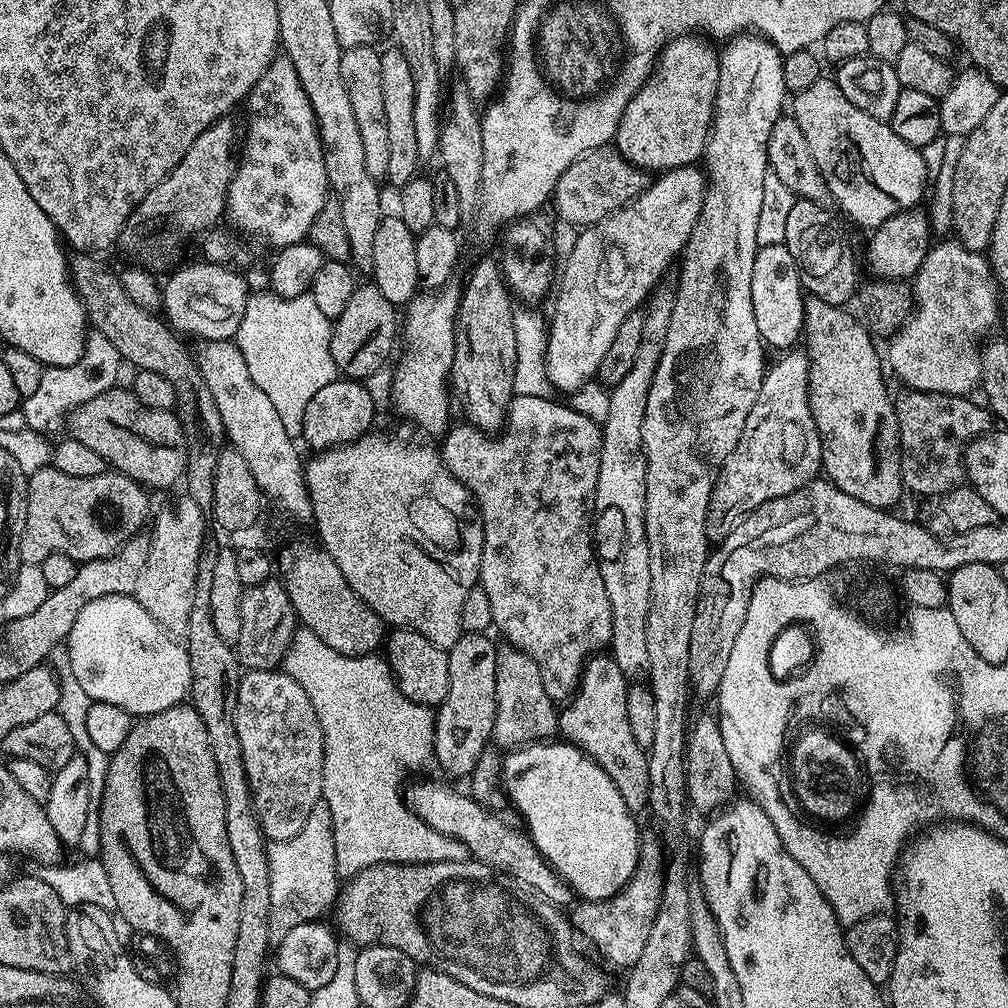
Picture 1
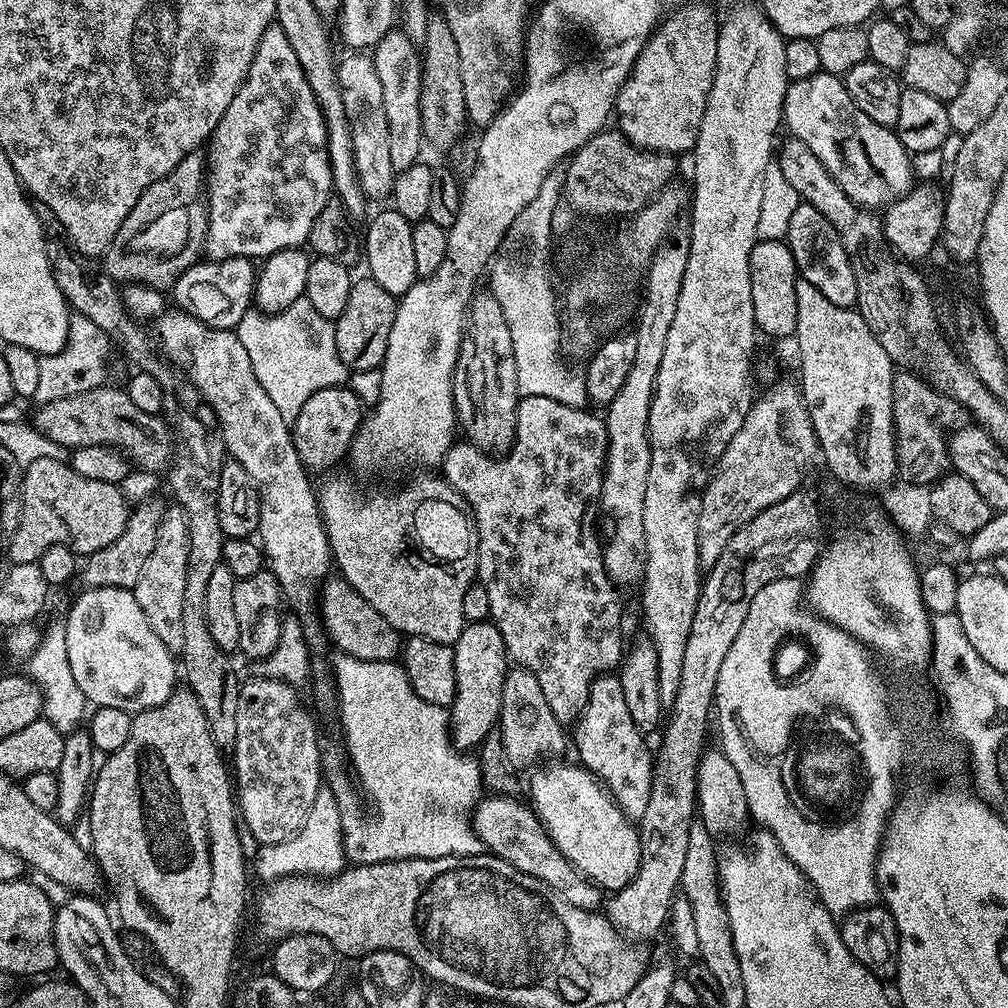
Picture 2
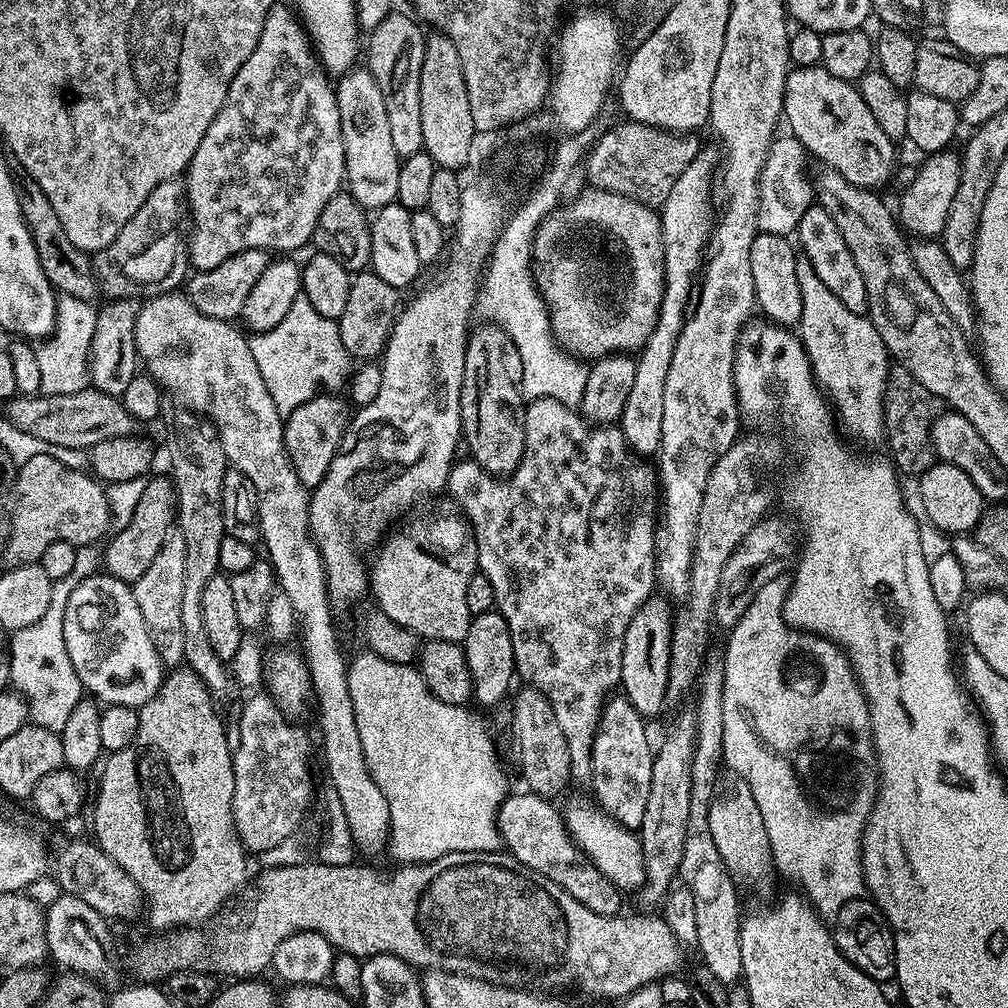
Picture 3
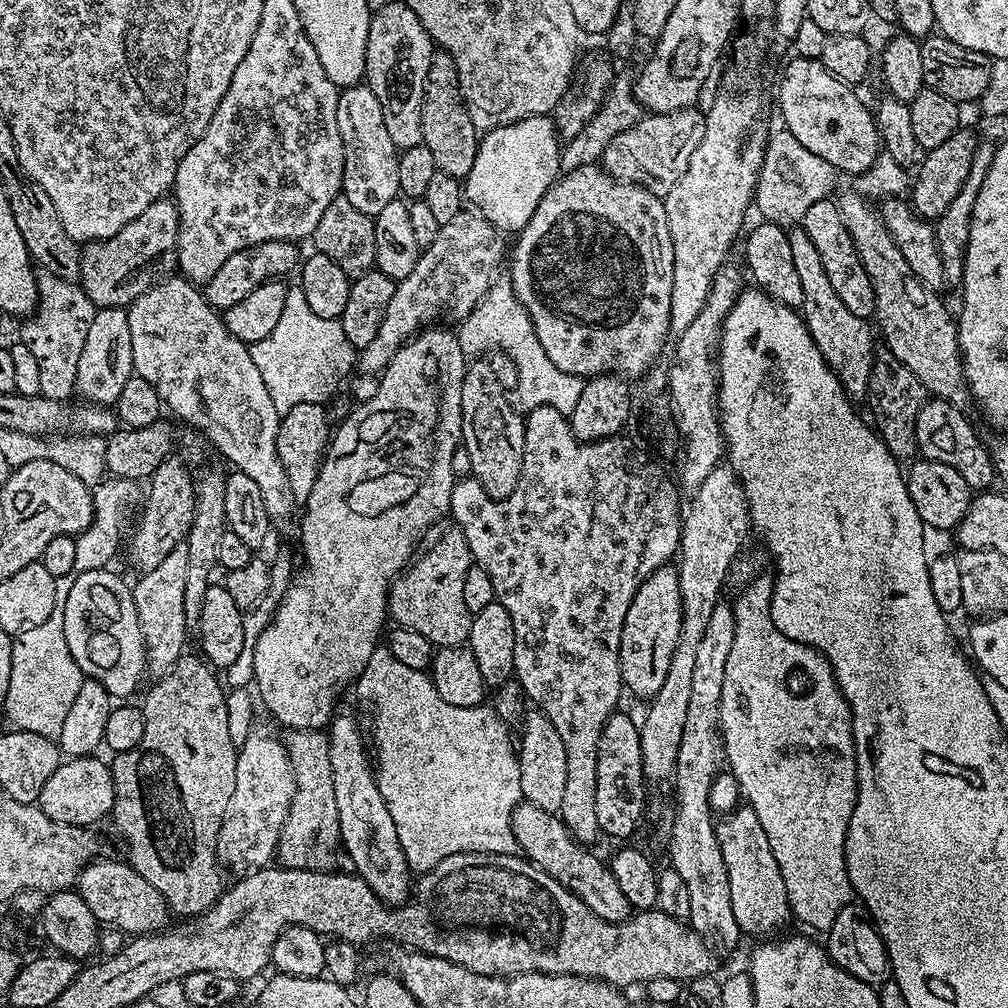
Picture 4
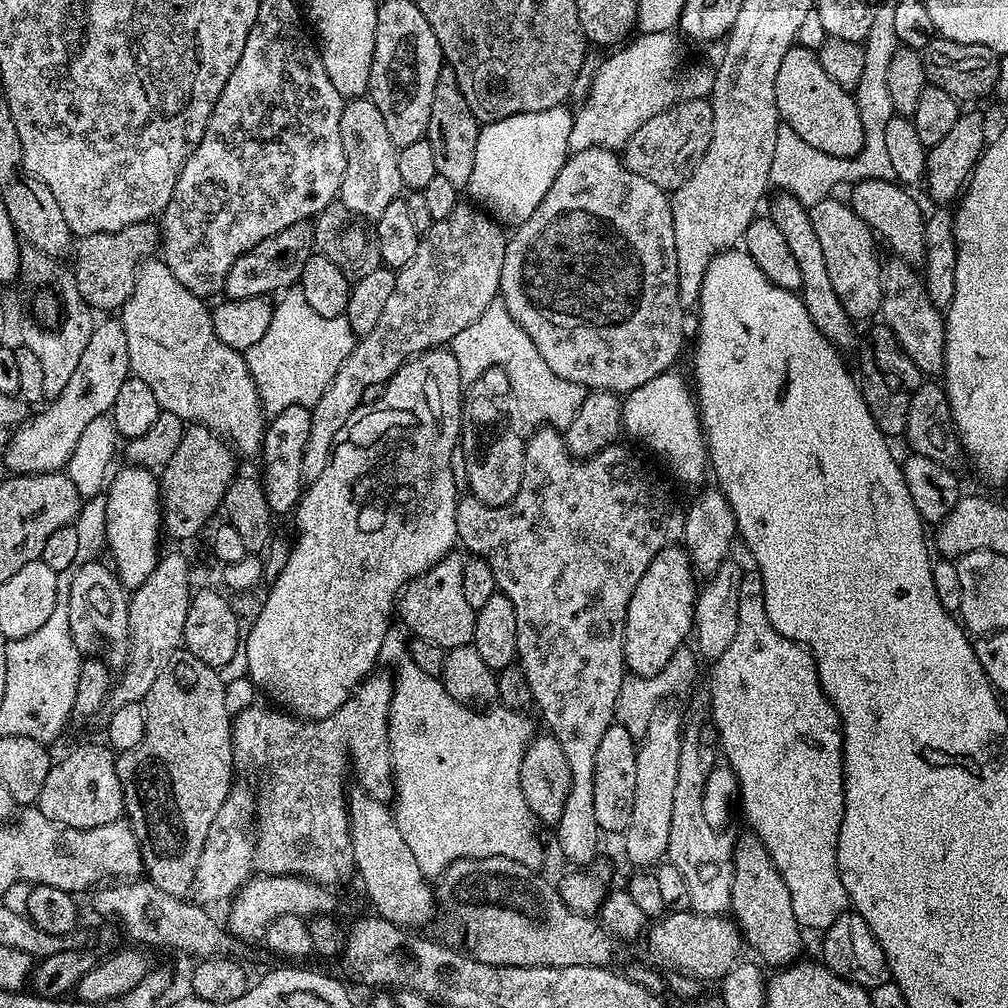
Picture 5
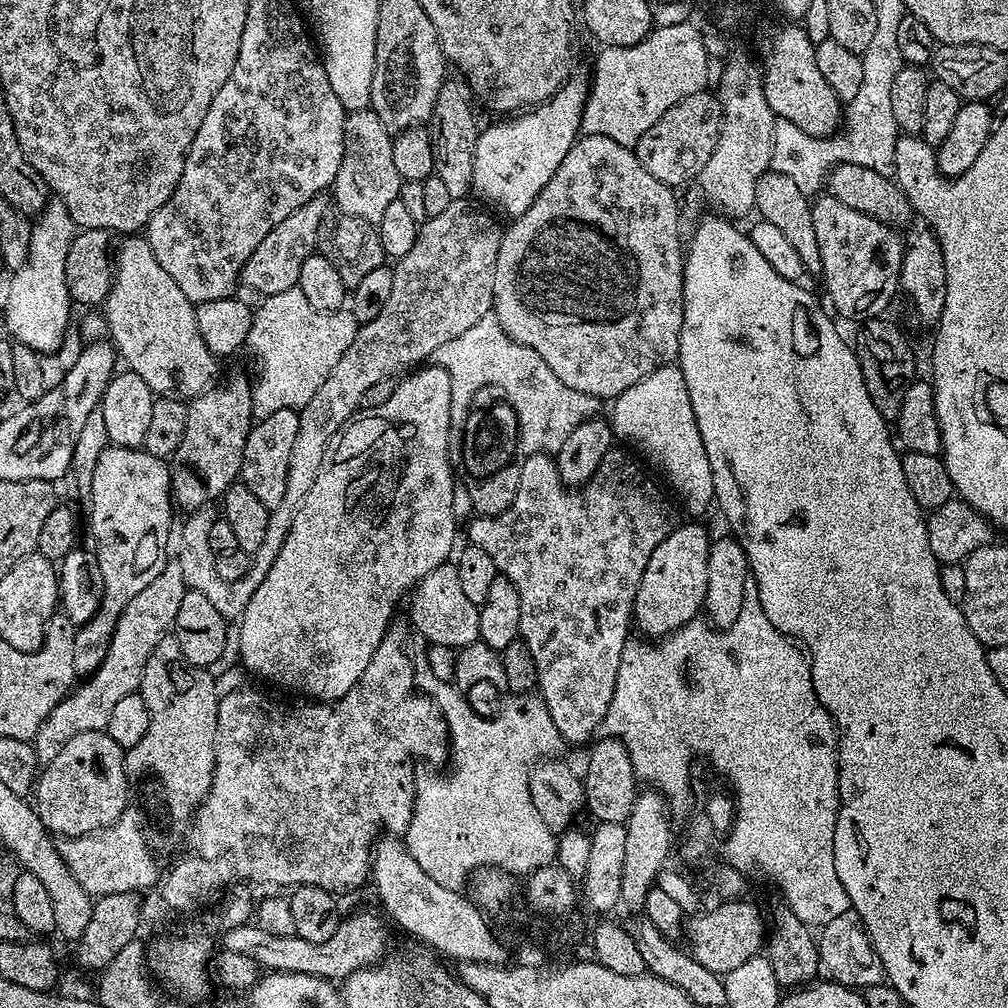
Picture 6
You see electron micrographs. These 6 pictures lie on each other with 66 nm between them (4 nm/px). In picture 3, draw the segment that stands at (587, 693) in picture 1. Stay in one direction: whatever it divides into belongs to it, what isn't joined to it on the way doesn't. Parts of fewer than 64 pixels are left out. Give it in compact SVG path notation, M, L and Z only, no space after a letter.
M609 695L605 699L604 707L600 709L600 720L596 724L596 737L592 740L590 758L590 789L592 788L591 795L595 803L624 828L633 830L639 830L642 826L646 802L650 798L654 744L648 741L644 724L645 717L640 716L625 695Z

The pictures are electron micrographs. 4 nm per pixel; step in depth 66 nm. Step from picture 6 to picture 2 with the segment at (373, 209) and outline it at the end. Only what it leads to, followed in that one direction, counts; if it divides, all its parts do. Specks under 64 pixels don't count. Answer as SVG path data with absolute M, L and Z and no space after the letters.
M352 50L346 55L349 56L339 57L336 81L342 90L342 102L346 102L346 118L354 138L354 166L358 170L358 182L370 198L387 197L397 172L394 166L390 166L390 129L386 122L386 105L382 102L382 81L367 51Z

